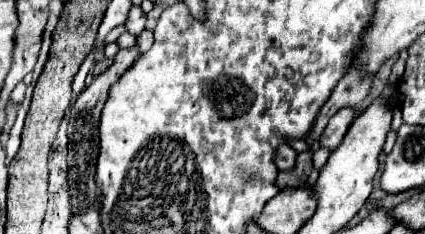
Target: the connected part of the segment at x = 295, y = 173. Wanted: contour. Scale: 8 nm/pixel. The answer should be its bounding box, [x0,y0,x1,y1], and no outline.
[276,150,314,190]

